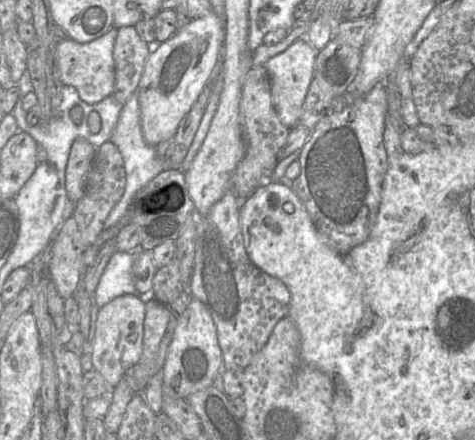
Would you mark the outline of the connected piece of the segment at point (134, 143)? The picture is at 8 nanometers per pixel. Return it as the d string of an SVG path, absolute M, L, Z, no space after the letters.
M137 90L123 104L110 141L117 146L122 155L126 172L126 185L121 199L105 220L104 228L114 226L121 219L124 219L125 211L133 195L163 170L170 168L169 160L160 160L157 157L155 146L149 145L143 138Z

